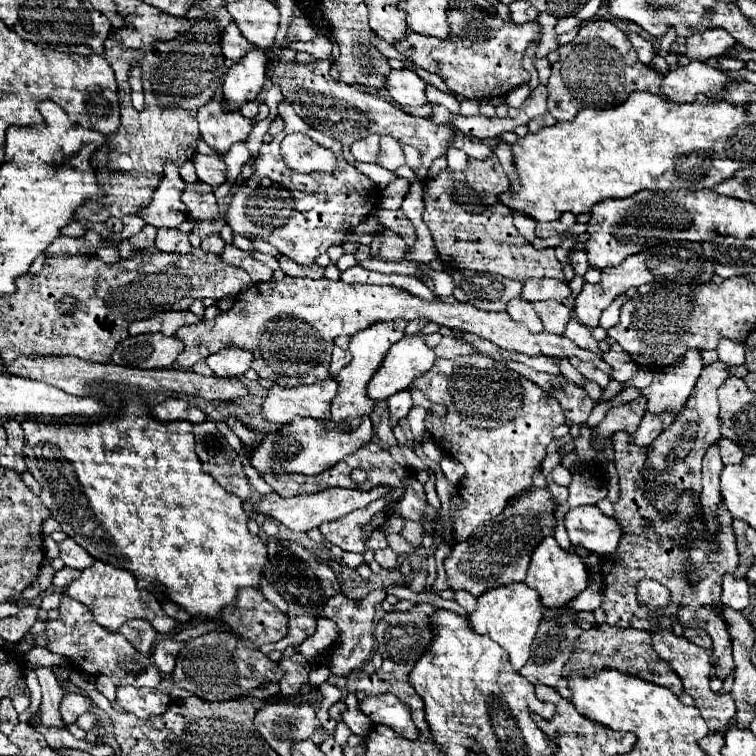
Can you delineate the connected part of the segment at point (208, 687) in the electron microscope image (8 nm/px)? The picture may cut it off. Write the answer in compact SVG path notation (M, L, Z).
M214 630L186 640L184 648L176 658L176 668L172 672L172 678L178 688L188 690L202 700L218 702L218 700L232 700L234 696L268 682L280 682L282 670L278 668L276 662L272 662L260 650L248 648L234 634Z

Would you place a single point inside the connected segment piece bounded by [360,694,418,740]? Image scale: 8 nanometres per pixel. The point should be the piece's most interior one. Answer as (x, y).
(386, 709)

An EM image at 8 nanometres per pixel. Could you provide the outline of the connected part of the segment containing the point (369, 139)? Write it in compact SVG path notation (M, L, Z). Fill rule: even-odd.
M370 134L362 140L350 144L350 152L358 162L376 162L380 156L380 136Z

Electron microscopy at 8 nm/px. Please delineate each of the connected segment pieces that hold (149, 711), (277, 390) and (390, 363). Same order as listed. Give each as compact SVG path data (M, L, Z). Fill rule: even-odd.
M122 686L116 690L116 704L118 708L132 712L134 716L146 720L152 716L160 716L172 704L172 698L154 688L134 688Z
M332 376L310 386L294 386L294 388L272 386L262 406L262 414L268 422L280 422L280 424L288 424L298 416L328 420L330 404L336 392L338 382Z
M422 334L404 336L388 350L380 370L372 376L368 384L368 396L372 400L386 400L394 392L406 390L414 378L432 368L434 358L436 354L426 344Z

